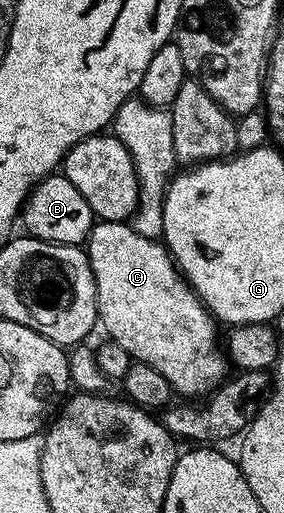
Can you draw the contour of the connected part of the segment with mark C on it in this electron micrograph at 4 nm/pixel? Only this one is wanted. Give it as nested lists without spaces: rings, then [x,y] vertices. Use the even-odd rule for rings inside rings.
[[[97,221],[89,232],[87,254],[94,273],[99,325],[109,332],[108,340],[123,347],[133,361],[155,367],[171,383],[174,394],[185,396],[182,398],[204,398],[226,380],[227,359],[219,346],[218,322],[190,289],[160,240],[139,235],[132,224],[124,221]]]

